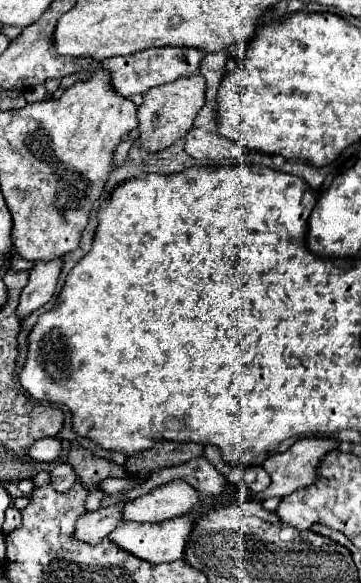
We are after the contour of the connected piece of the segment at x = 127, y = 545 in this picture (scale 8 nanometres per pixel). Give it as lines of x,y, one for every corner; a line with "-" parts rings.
212,503
204,505
200,511
194,511
190,515
182,515
182,517
176,517
176,519
168,519
162,523
118,523
118,527
114,531
110,531
110,541
116,545
116,547
122,547
124,551
128,551
130,555
142,559
142,561
148,561
148,563
168,563
168,561
176,561
176,559
182,559
184,555
184,547
186,547
186,541
190,537
190,531
192,531
192,523
194,519
198,517
198,513
206,511
208,507
212,507

